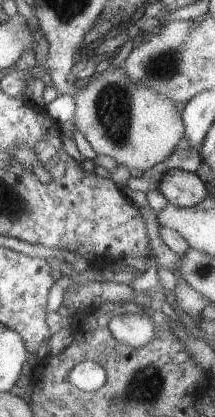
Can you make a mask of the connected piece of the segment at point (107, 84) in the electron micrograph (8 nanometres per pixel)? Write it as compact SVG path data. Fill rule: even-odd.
M119 63L104 70L101 74L96 73L94 78L88 82L88 86L77 90L73 98L75 101L75 129L84 135L98 156L110 156L118 165L125 166L129 170L134 168L142 172L150 170L156 164L169 158L178 148L180 140L185 137L185 127L176 104L172 100L168 100L166 96L160 96L156 90L128 80L126 72L119 67Z

